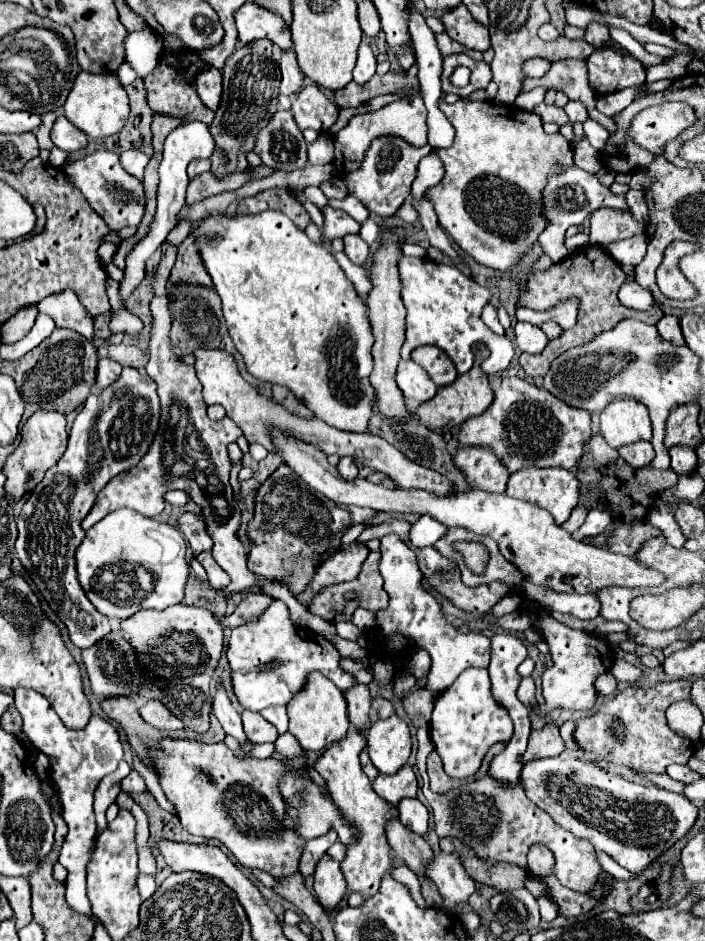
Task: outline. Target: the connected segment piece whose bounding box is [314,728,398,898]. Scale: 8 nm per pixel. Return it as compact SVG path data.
M352 728L346 734L346 738L332 744L314 762L314 770L324 778L326 786L332 794L332 800L336 802L336 806L340 808L344 818L350 820L360 830L360 840L354 846L348 846L346 860L340 866L342 866L344 878L348 882L348 892L360 892L364 898L368 898L368 896L376 894L376 890L380 886L380 878L386 876L388 870L392 868L390 846L384 836L384 826L386 826L386 820L396 818L398 812L396 812L396 808L390 808L390 804L384 802L380 796L376 796L368 776L364 776L360 760L358 760L364 746L366 746L366 736L362 732L358 732L356 728Z

